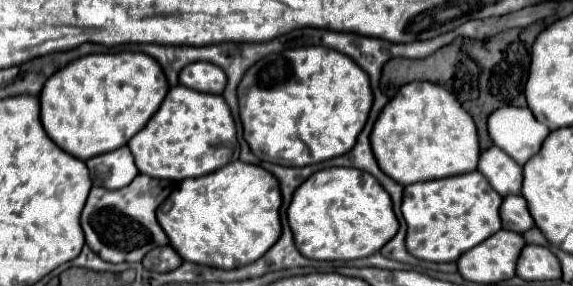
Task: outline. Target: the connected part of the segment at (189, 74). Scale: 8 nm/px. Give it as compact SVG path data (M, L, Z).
M196 61L192 65L186 65L180 71L178 81L180 81L180 85L190 87L194 91L220 95L226 85L226 75L218 65L212 65L206 61Z

